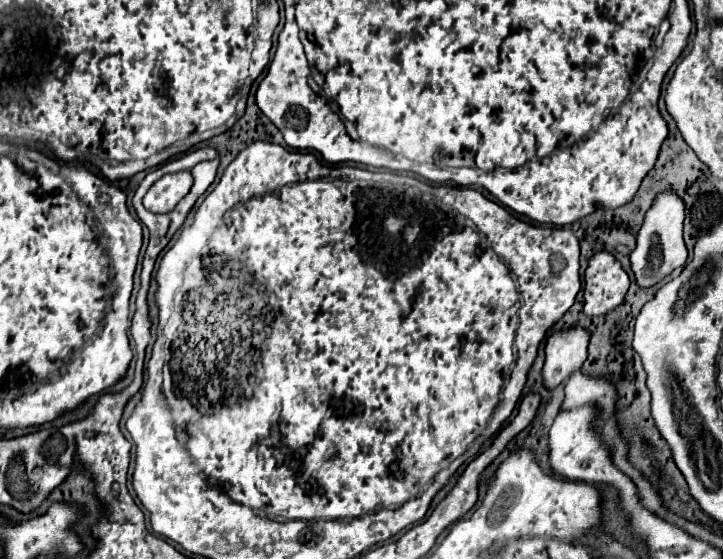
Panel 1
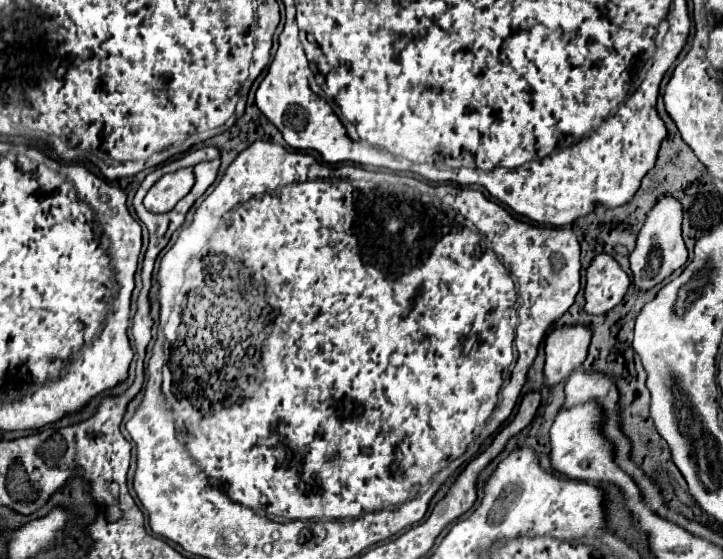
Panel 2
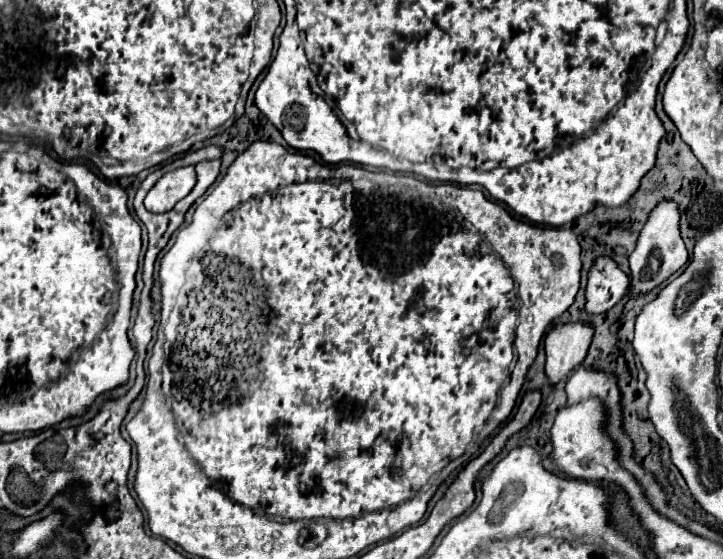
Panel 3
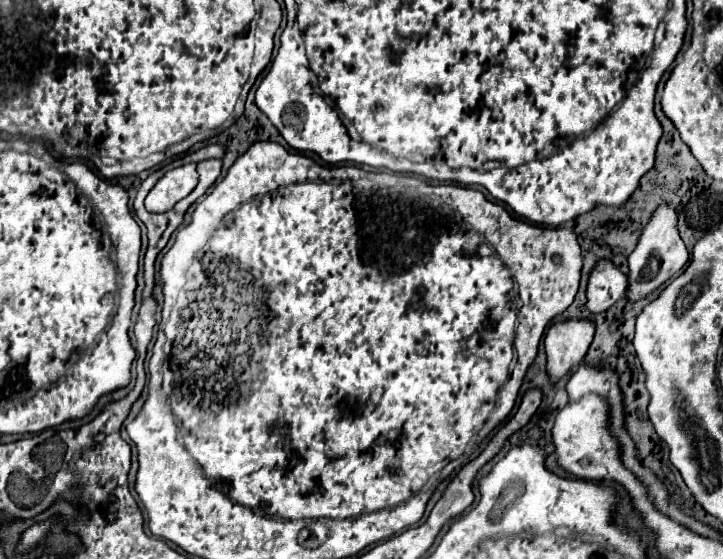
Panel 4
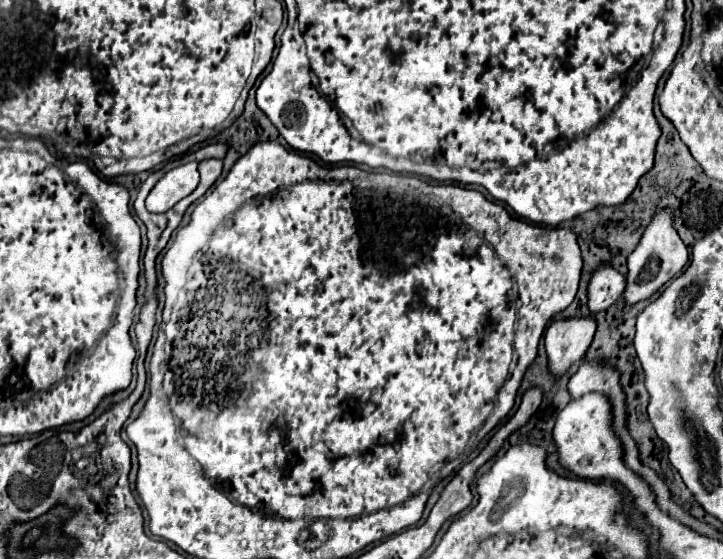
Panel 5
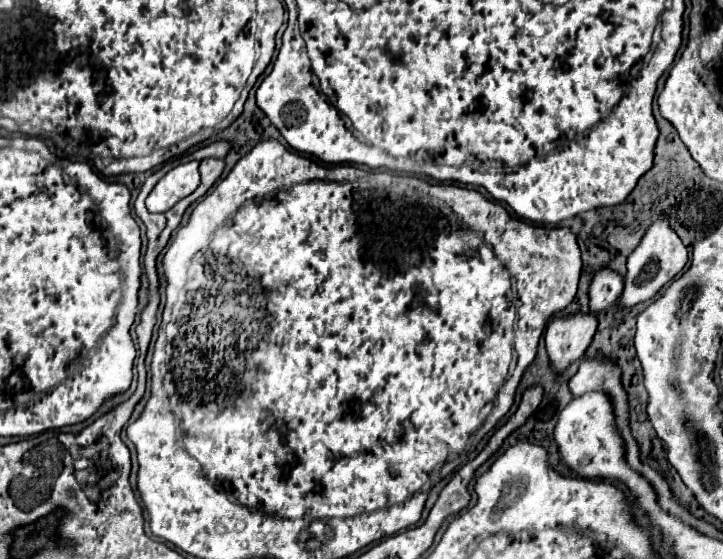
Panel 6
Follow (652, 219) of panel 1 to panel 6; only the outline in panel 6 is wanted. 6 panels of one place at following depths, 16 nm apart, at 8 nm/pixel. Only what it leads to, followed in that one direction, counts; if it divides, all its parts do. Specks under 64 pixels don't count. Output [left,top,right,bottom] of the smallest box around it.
[620,212,688,306]

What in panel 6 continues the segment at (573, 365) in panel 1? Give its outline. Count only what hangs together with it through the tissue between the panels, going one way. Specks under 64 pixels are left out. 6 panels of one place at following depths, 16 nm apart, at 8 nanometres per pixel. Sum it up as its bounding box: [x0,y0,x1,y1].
[546,316,596,374]

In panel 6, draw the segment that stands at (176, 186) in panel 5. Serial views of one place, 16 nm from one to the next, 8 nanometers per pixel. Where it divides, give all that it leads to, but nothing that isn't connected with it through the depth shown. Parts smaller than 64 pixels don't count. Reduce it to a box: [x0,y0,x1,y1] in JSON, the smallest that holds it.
[146,160,200,212]

